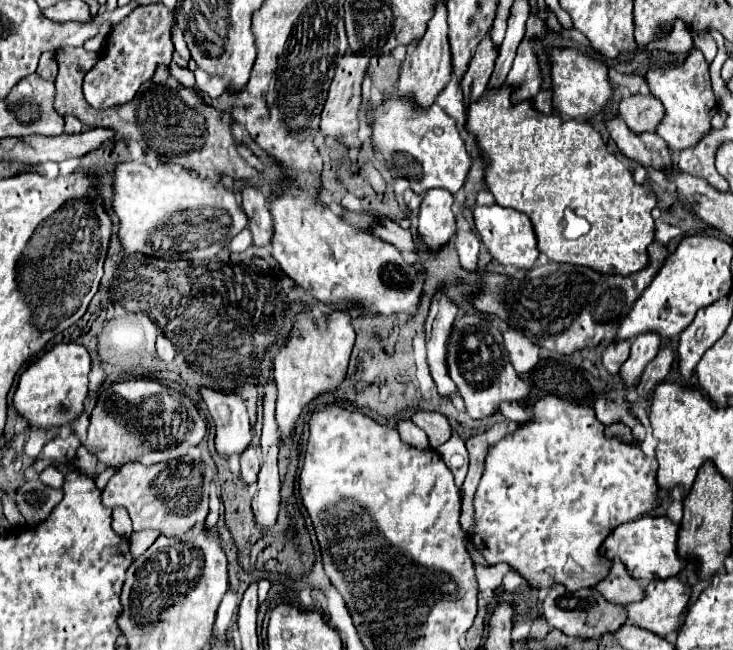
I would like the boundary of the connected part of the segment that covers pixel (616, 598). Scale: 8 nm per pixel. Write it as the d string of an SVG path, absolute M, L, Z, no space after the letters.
M615 560L607 572L607 576L601 580L601 584L593 586L605 600L611 600L611 604L631 604L643 598L641 584L629 576L625 566Z

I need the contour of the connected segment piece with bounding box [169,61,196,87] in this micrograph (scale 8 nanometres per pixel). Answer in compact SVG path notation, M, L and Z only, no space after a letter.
M172 61L170 66L171 75L183 86L186 87L194 87L195 86L195 77L193 72L191 72L188 68L179 67L179 65Z

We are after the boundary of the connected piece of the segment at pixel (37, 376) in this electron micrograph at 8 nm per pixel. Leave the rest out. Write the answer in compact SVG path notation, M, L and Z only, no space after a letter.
M55 344L39 360L35 360L19 378L13 408L19 416L27 420L31 428L51 430L69 426L75 418L83 414L83 402L89 392L89 352L79 344Z

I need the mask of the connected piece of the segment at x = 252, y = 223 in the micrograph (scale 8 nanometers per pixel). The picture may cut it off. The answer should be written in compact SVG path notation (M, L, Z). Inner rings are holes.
M245 186L243 190L243 212L249 218L247 228L251 230L253 244L259 248L269 248L273 232L271 210L265 204L265 196L253 186Z

